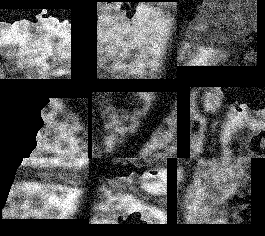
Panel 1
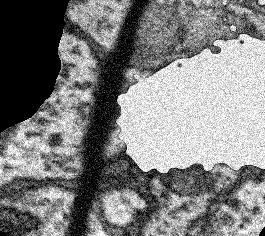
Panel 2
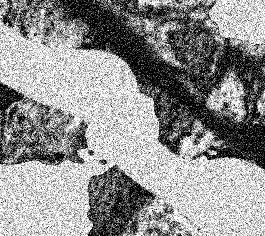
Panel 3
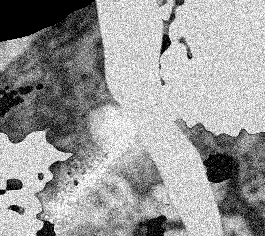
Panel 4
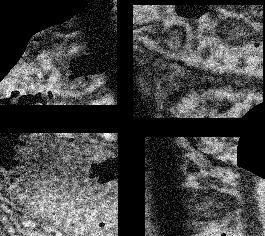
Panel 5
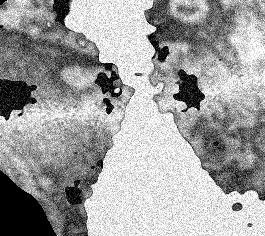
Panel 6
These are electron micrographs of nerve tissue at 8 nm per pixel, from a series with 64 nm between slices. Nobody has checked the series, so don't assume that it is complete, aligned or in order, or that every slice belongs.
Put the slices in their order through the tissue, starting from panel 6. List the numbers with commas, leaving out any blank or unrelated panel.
6, 1, 5, 2, 4, 3

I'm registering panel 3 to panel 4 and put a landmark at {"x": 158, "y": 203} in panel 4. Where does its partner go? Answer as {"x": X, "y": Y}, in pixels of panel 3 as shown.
{"x": 224, "y": 107}

